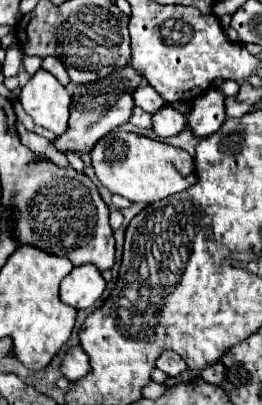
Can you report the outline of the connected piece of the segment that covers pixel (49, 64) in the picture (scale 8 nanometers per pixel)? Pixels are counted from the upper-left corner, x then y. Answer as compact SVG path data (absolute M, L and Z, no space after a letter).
M46 57L44 59L44 63L42 63L42 69L46 69L46 71L50 71L64 87L66 85L70 85L70 77L68 77L68 71L66 71L66 67L60 63L60 59L56 59L56 57Z

